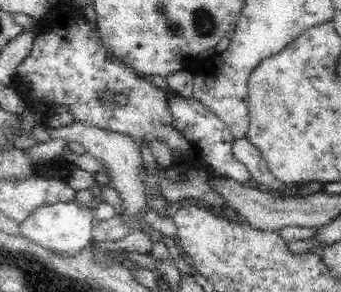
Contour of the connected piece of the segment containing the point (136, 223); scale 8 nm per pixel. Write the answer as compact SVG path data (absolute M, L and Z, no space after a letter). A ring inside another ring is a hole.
M73 123L70 126L49 129L51 138L55 140L63 140L67 146L76 142L83 146L86 154L102 162L102 171L109 177L111 188L119 195L121 200L121 211L118 212L118 217L123 224L128 226L129 233L143 232L143 212L147 206L146 184L142 176L141 168L141 151L138 146L132 141L132 138L117 134L116 132L107 132L103 129L95 129L95 127L87 127L81 123Z

